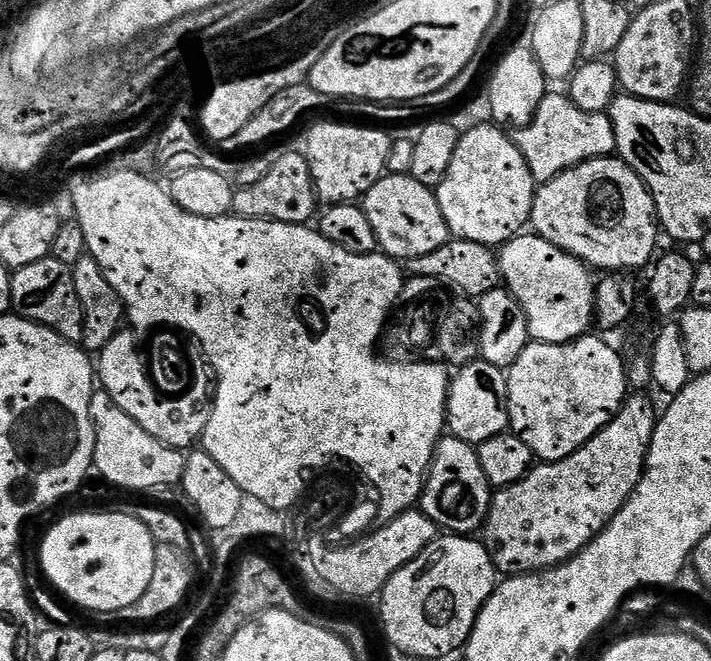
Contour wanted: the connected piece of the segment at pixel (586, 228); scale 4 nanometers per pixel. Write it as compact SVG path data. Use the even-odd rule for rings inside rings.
M612 156L587 160L578 166L567 168L552 180L543 181L537 187L536 197L532 203L530 228L535 235L541 236L554 247L569 252L571 256L588 265L589 269L600 274L632 274L637 271L635 268L647 269L658 252L656 239L662 236L650 190L629 164Z

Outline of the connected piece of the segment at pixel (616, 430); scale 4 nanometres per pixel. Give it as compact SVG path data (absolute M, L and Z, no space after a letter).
M644 394L629 395L616 417L574 454L561 460L537 463L521 480L499 489L492 497L482 529L482 543L488 549L497 573L509 577L523 576L525 572L542 572L578 555L632 497L644 473L644 463L648 461L648 447L657 419L657 409L652 409Z

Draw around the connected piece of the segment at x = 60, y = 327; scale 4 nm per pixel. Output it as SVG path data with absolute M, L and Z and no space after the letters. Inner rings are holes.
M54 259L39 260L30 266L22 266L12 272L11 311L23 320L46 326L62 338L79 342L84 329L84 315L74 286L72 269Z

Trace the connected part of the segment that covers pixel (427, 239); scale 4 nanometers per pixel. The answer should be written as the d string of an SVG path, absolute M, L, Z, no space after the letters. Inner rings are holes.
M386 174L362 197L362 207L374 234L379 251L401 262L411 262L438 250L450 239L448 223L436 201L435 191L410 174Z

